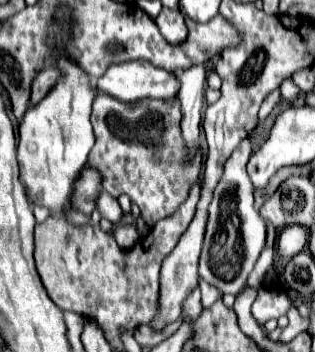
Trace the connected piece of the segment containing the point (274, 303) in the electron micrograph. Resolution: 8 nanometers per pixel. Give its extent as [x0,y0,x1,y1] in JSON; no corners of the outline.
[253,289,293,325]

